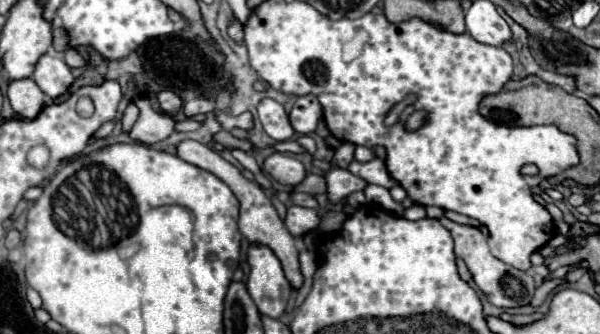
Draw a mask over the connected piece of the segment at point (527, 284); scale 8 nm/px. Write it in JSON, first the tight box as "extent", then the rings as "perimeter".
{"extent":[439,216,535,308],"perimeter":[[[445,216],[439,218],[439,222],[451,232],[453,240],[455,240],[455,254],[459,258],[465,260],[467,268],[471,270],[473,274],[473,280],[475,284],[479,286],[479,290],[487,296],[487,300],[493,304],[493,306],[499,306],[499,308],[517,308],[517,306],[525,306],[531,302],[533,294],[535,294],[535,282],[529,274],[497,260],[489,246],[487,246],[487,240],[485,236],[481,234],[481,230],[473,228],[473,226],[461,226],[461,224],[455,224],[451,220],[447,220]]]}

